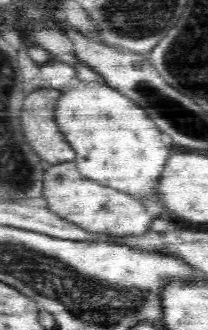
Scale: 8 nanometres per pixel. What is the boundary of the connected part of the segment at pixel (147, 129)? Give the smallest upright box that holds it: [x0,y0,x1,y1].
[54,80,170,209]

